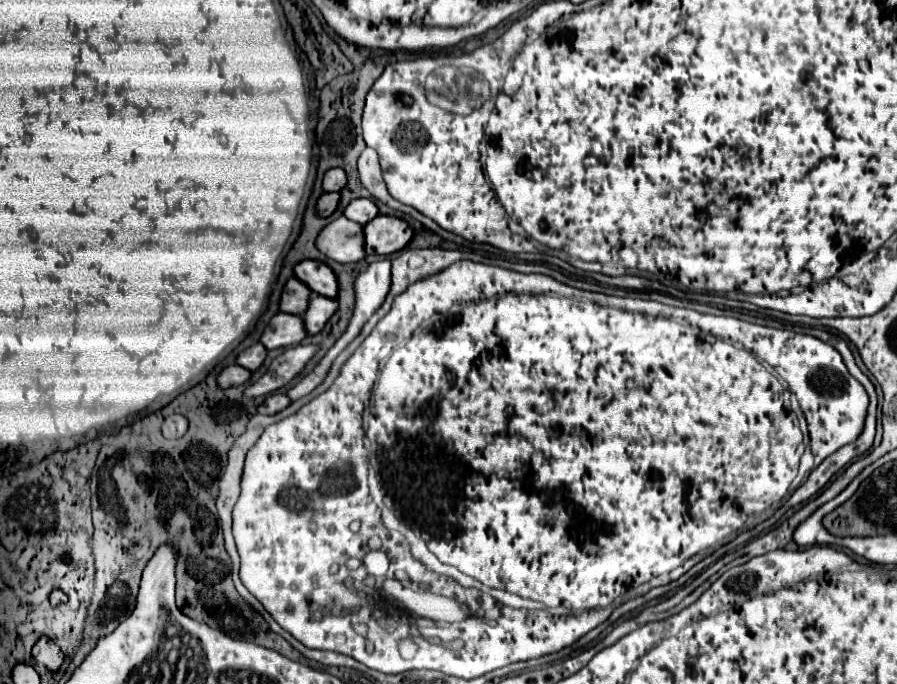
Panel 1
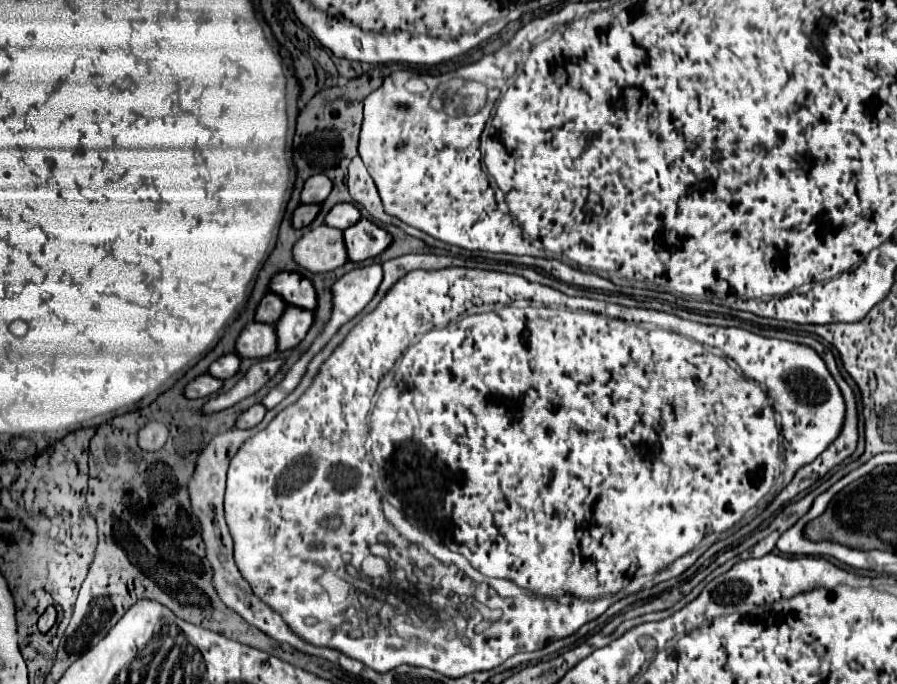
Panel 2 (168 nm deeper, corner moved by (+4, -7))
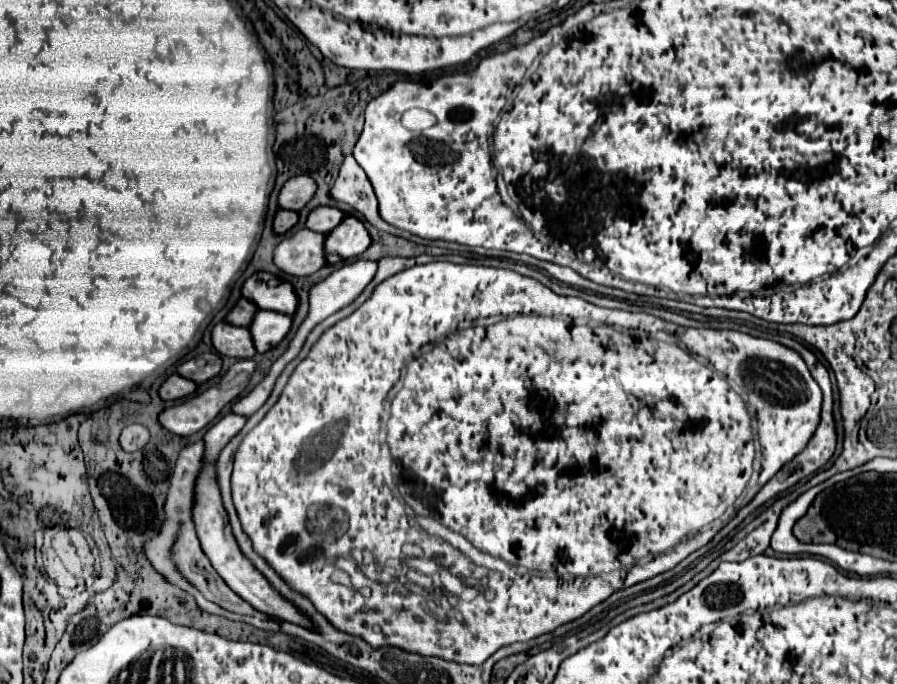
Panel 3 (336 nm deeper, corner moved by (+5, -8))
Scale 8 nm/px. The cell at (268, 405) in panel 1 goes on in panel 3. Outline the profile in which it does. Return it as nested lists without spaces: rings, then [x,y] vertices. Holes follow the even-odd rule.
[[[225,415],[219,423],[215,423],[203,437],[205,441],[205,455],[203,455],[203,467],[197,475],[197,481],[195,481],[195,493],[193,493],[193,523],[195,523],[195,531],[197,531],[197,537],[201,541],[201,549],[203,553],[207,555],[207,559],[211,561],[211,565],[215,567],[215,571],[223,577],[223,581],[239,595],[243,597],[249,605],[253,605],[257,611],[261,613],[267,613],[271,617],[277,617],[277,619],[283,619],[283,621],[289,621],[289,623],[295,623],[295,625],[301,625],[305,629],[313,629],[313,623],[311,619],[291,601],[287,601],[285,597],[281,597],[281,593],[277,589],[271,587],[271,583],[255,569],[255,565],[241,553],[233,533],[231,533],[231,527],[229,527],[229,521],[227,521],[227,511],[223,507],[223,499],[221,499],[221,491],[219,491],[219,485],[217,485],[217,457],[221,453],[221,449],[227,445],[227,441],[237,435],[241,431],[241,427],[245,425],[245,417],[239,417],[239,415]]]

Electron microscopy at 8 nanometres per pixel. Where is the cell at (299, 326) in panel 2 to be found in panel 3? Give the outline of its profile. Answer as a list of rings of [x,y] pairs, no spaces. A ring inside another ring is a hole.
[[[257,311],[249,325],[257,353],[265,353],[275,347],[291,329],[291,317],[279,315],[275,311]]]

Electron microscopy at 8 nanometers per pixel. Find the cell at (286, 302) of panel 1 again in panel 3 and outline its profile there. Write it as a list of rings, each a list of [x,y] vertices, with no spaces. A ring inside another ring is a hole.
[[[239,299],[239,301],[235,303],[235,307],[227,313],[225,321],[227,321],[229,325],[247,327],[247,325],[251,323],[251,319],[253,319],[255,313],[257,313],[257,307],[255,307],[251,301],[247,301],[247,299]]]

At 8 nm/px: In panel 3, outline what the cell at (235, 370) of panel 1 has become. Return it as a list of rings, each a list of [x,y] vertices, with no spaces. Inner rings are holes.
[[[169,375],[161,387],[159,387],[159,397],[163,401],[175,401],[175,399],[181,399],[181,397],[187,397],[195,391],[195,383],[191,383],[189,379],[183,379],[181,375]]]

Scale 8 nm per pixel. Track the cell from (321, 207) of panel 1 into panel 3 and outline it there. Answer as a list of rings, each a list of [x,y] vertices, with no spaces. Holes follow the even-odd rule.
[[[279,209],[273,217],[273,233],[275,235],[285,235],[295,223],[297,223],[297,213],[295,211]]]

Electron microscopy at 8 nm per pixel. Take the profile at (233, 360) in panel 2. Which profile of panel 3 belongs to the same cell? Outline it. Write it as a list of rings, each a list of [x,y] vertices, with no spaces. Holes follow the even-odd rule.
[[[203,353],[177,367],[177,373],[193,383],[205,383],[221,371],[221,357],[217,353]]]

